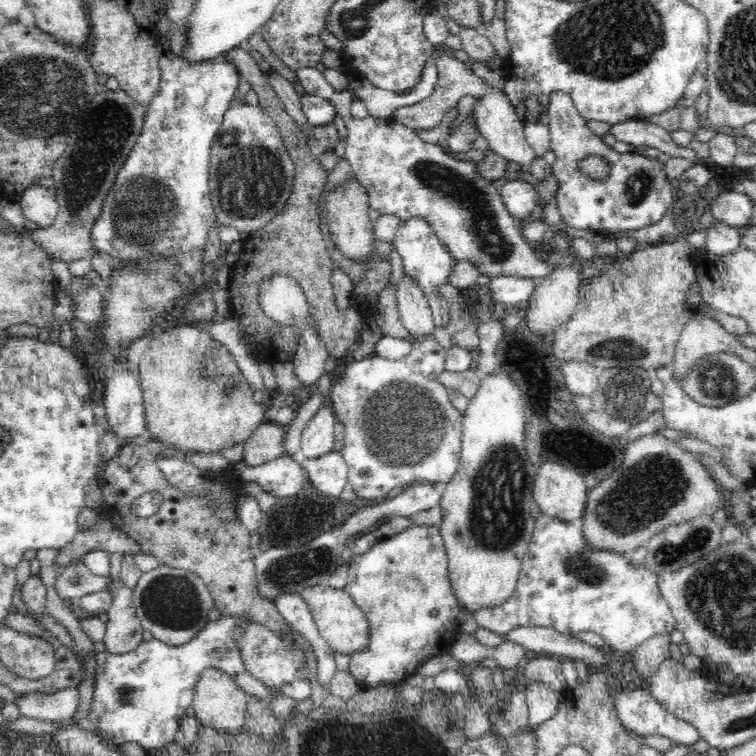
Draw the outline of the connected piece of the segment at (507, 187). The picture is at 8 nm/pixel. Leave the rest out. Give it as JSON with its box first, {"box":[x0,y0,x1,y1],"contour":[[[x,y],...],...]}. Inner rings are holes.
{"box":[501,179,538,223],"contour":[[[510,179],[501,189],[501,200],[517,222],[524,223],[538,204],[535,181]]]}

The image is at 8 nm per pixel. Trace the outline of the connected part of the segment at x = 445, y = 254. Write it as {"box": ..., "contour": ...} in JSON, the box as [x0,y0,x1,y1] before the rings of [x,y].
{"box":[393,217,456,327],"contour":[[[410,217],[405,220],[396,231],[393,240],[393,246],[400,253],[403,260],[403,273],[406,273],[410,279],[418,281],[418,285],[424,291],[424,297],[428,299],[428,304],[433,316],[435,326],[443,327],[449,321],[449,304],[437,292],[437,288],[448,282],[448,276],[453,272],[453,265],[456,262],[453,256],[442,244],[442,241],[436,237],[436,231],[430,227],[430,222],[424,217]]]}

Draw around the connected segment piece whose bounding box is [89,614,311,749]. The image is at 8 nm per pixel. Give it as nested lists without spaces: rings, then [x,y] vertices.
[[[220,616],[215,621],[202,628],[198,635],[194,636],[190,642],[182,646],[170,646],[164,641],[152,639],[142,641],[136,650],[128,654],[112,654],[104,651],[96,653],[96,675],[94,679],[94,694],[89,712],[89,719],[96,730],[103,738],[109,742],[114,742],[116,746],[124,742],[136,742],[138,746],[145,748],[162,748],[166,743],[175,740],[175,734],[179,731],[179,722],[186,716],[186,708],[191,705],[194,696],[195,682],[206,668],[216,668],[226,672],[236,681],[236,684],[249,696],[255,695],[264,708],[268,708],[271,700],[279,694],[286,695],[298,701],[310,697],[310,680],[307,677],[299,677],[294,680],[294,684],[286,684],[286,688],[280,690],[267,690],[266,684],[258,680],[246,678],[246,672],[242,672],[242,657],[238,656],[238,648],[230,643],[230,635],[236,627],[246,627],[251,623],[247,616]]]

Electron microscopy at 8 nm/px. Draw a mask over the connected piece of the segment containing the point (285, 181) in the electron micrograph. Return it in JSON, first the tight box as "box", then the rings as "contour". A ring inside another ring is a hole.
{"box":[209,98,295,235],"contour":[[[235,98],[225,112],[218,130],[219,139],[209,160],[209,188],[215,215],[222,226],[232,226],[241,234],[249,235],[272,220],[286,206],[295,177],[295,164],[284,144],[276,123],[259,105],[251,105]]]}

